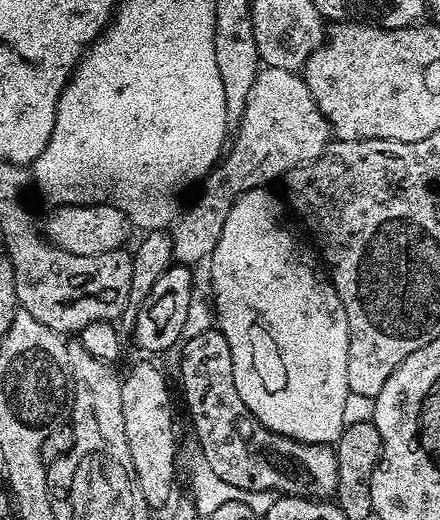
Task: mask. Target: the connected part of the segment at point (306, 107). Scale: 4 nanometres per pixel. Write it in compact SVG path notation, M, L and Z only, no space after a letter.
M282 68L259 69L236 126L238 131L235 134L233 131L224 157L205 175L206 187L202 195L187 214L185 211L177 219L173 227L175 263L195 264L201 258L202 261L209 259L220 240L224 220L228 220L228 212L241 194L269 187L269 182L277 178L279 181L303 162L315 162L332 141L330 121L320 112L316 100L312 100L305 77Z

